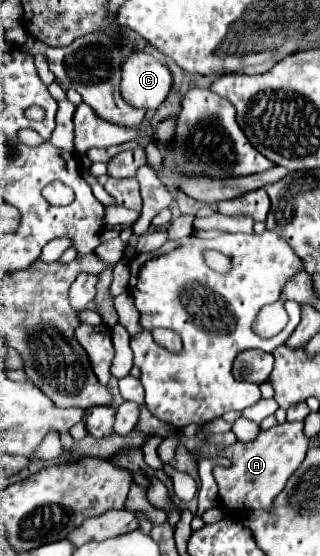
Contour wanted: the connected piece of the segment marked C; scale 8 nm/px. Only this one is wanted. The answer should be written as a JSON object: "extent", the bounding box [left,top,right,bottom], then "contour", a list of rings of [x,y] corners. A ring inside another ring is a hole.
{"extent":[121,51,173,109],"contour":[[[145,51],[131,53],[123,63],[121,91],[127,103],[143,109],[157,109],[169,95],[173,77],[169,69]]]}

